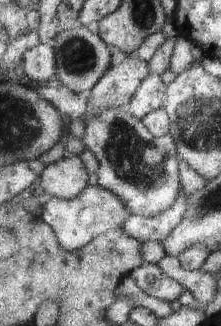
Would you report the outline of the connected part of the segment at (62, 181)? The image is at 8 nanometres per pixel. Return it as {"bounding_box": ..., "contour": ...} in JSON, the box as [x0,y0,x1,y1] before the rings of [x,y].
{"bounding_box":[38,156,90,200],"contour":[[[80,156],[64,157],[60,161],[46,166],[38,179],[38,186],[40,191],[49,193],[54,197],[61,196],[63,200],[73,200],[87,188],[90,175],[86,162]]]}

